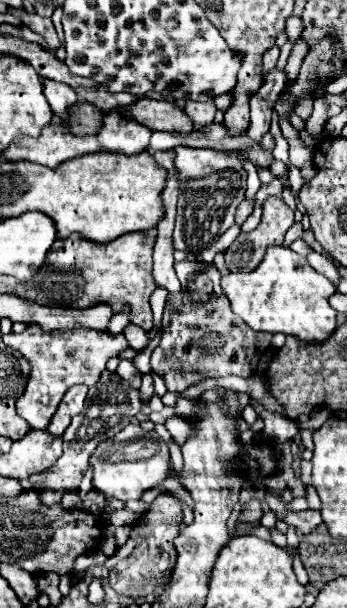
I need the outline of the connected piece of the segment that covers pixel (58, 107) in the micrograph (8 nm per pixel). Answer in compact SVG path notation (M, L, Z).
M44 79L42 85L44 85L44 95L46 95L54 115L62 121L68 121L70 107L74 107L78 103L76 91L72 91L72 87L68 87L64 83L52 83L50 79Z

